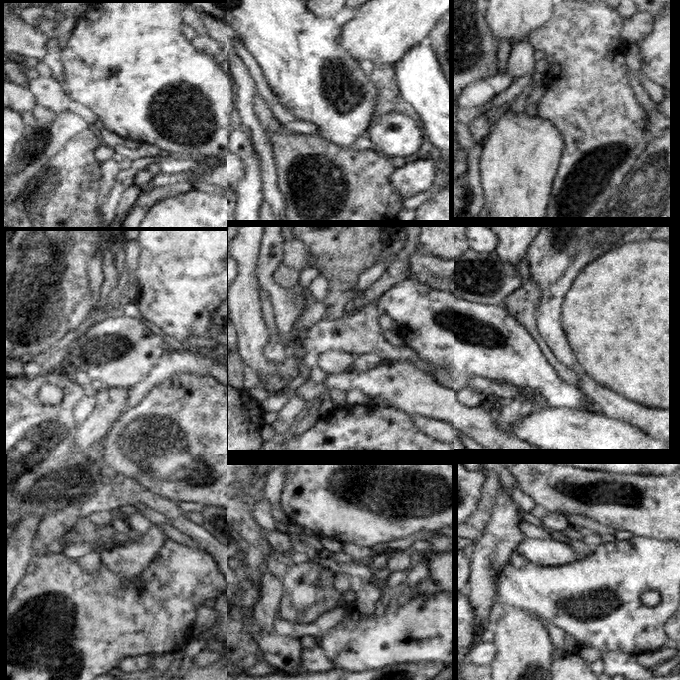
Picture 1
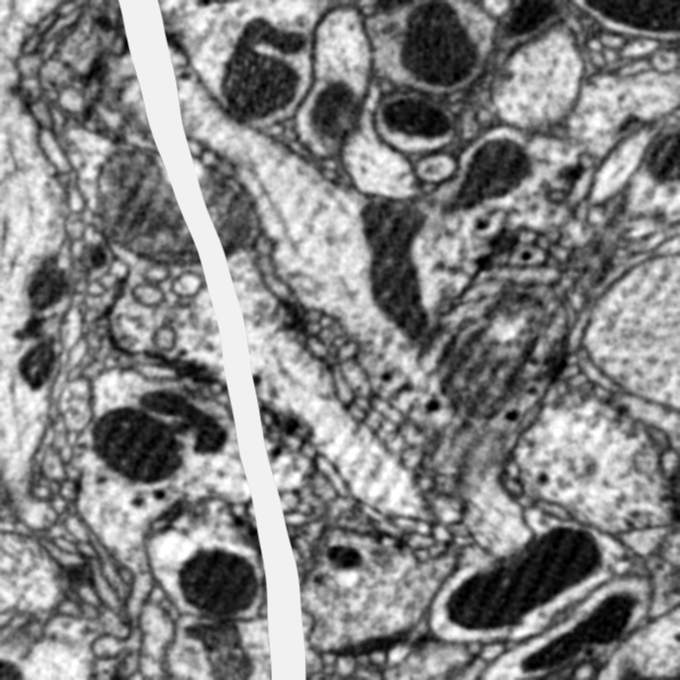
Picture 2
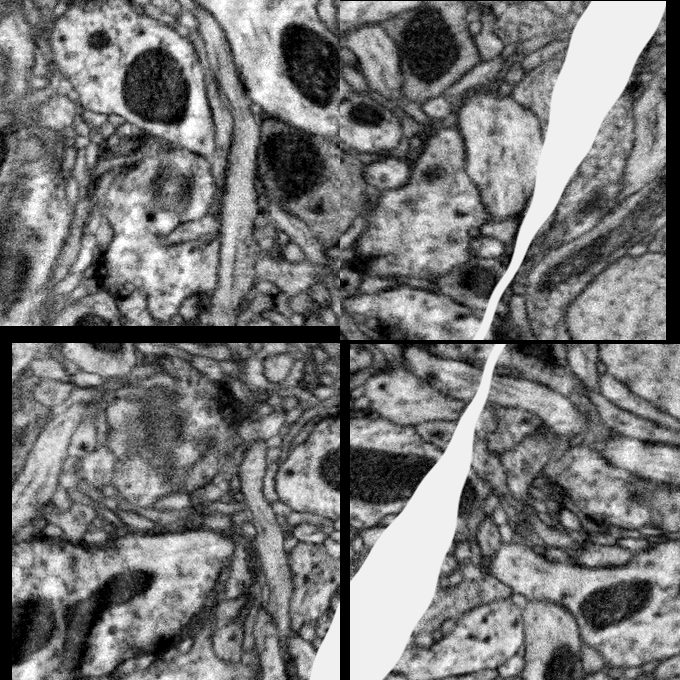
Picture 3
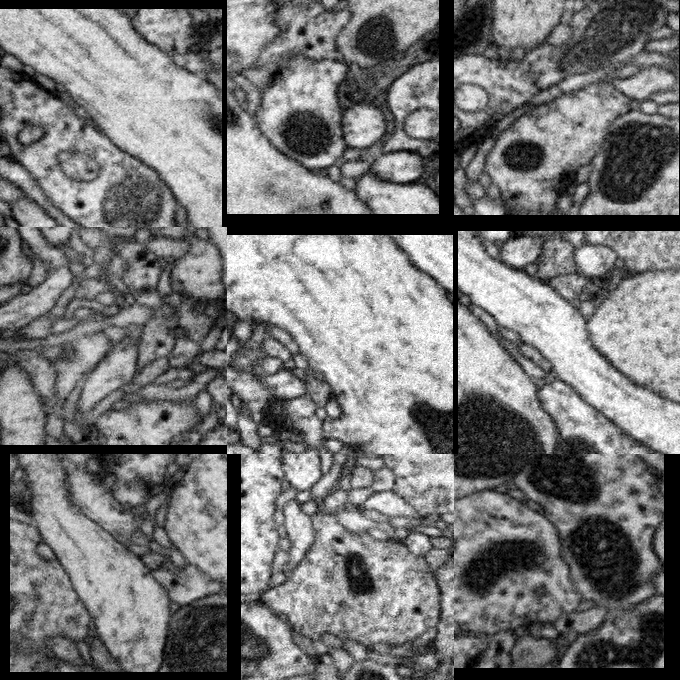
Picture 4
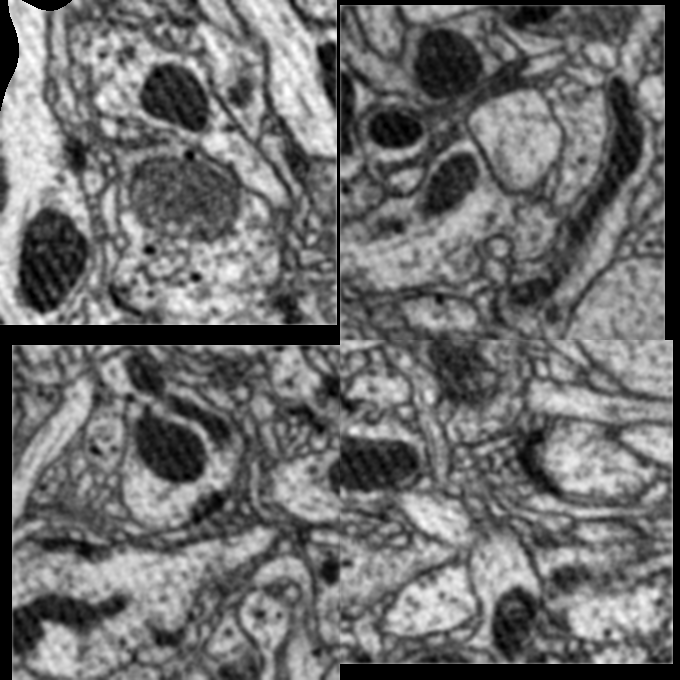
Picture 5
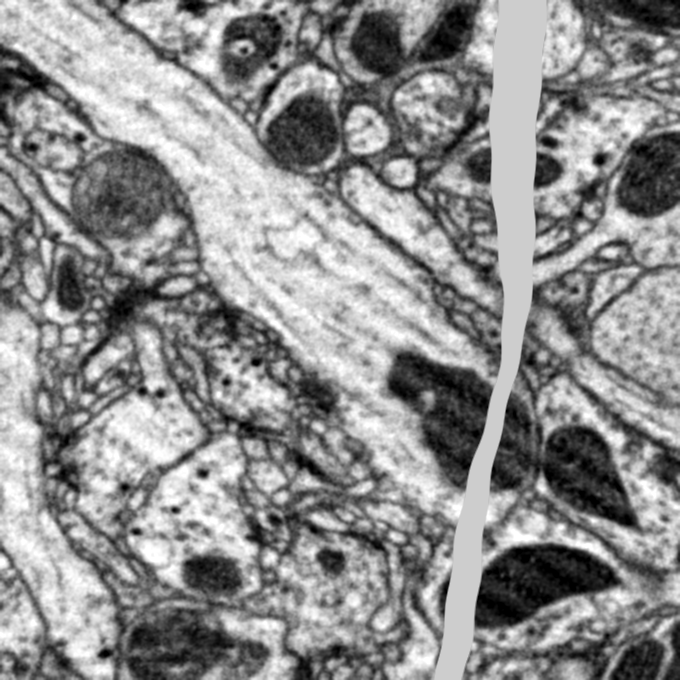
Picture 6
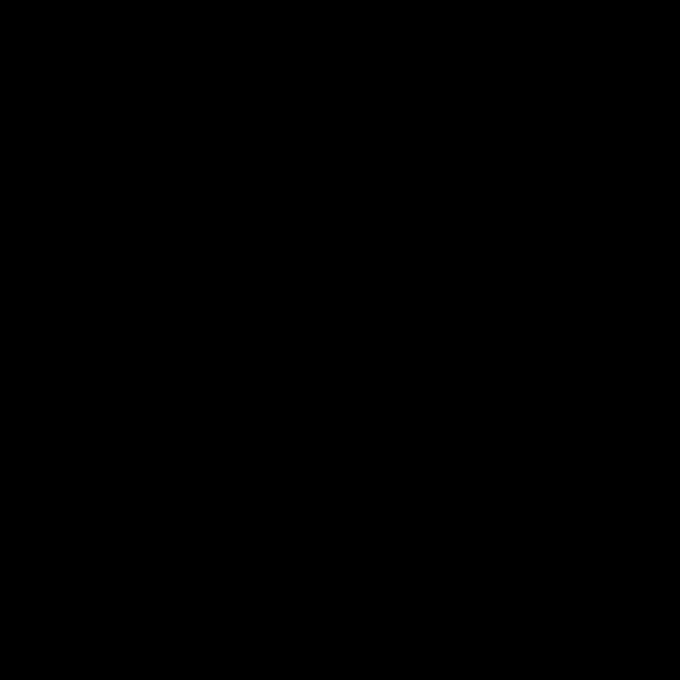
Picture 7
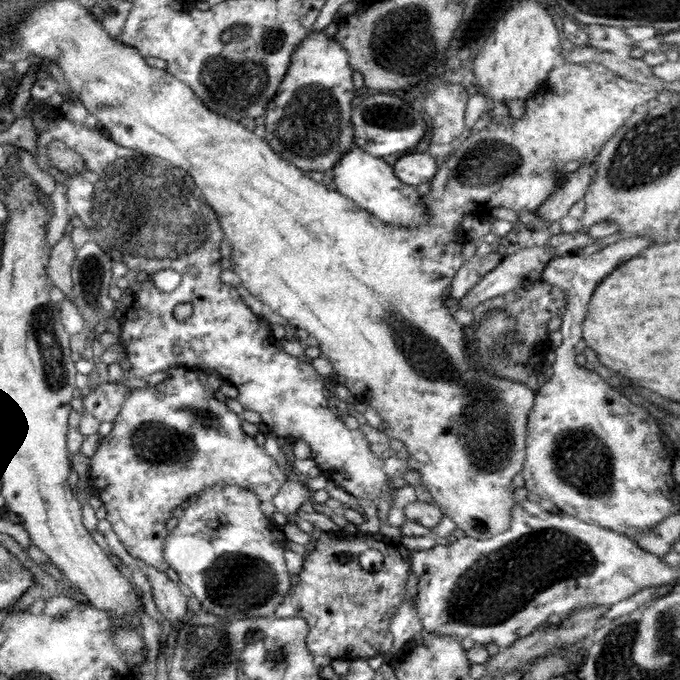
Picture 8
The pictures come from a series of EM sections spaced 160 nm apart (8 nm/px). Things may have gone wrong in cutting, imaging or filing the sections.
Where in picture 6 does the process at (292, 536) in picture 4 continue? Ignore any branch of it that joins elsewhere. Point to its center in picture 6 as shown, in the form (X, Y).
(269, 517)

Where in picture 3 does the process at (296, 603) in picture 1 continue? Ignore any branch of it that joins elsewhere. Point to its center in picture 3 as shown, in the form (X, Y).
(315, 579)

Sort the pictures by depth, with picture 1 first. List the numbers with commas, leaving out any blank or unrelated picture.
1, 3, 5, 2, 8, 6, 4

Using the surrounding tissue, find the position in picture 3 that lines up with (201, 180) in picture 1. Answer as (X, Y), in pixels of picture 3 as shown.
(171, 151)

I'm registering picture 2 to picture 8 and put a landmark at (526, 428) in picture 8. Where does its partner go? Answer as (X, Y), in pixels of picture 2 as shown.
(527, 434)

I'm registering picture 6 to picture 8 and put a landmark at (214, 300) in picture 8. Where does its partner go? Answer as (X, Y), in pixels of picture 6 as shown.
(192, 292)

